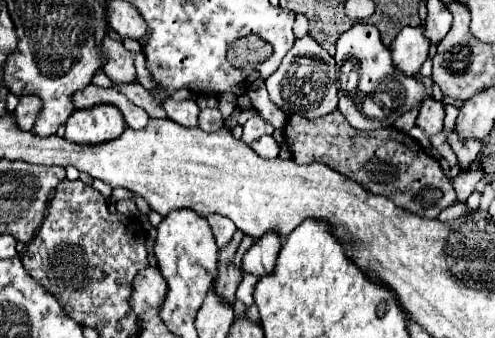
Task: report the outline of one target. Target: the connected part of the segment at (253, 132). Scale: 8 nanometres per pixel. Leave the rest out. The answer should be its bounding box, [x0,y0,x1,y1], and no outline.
[242,113,274,145]

